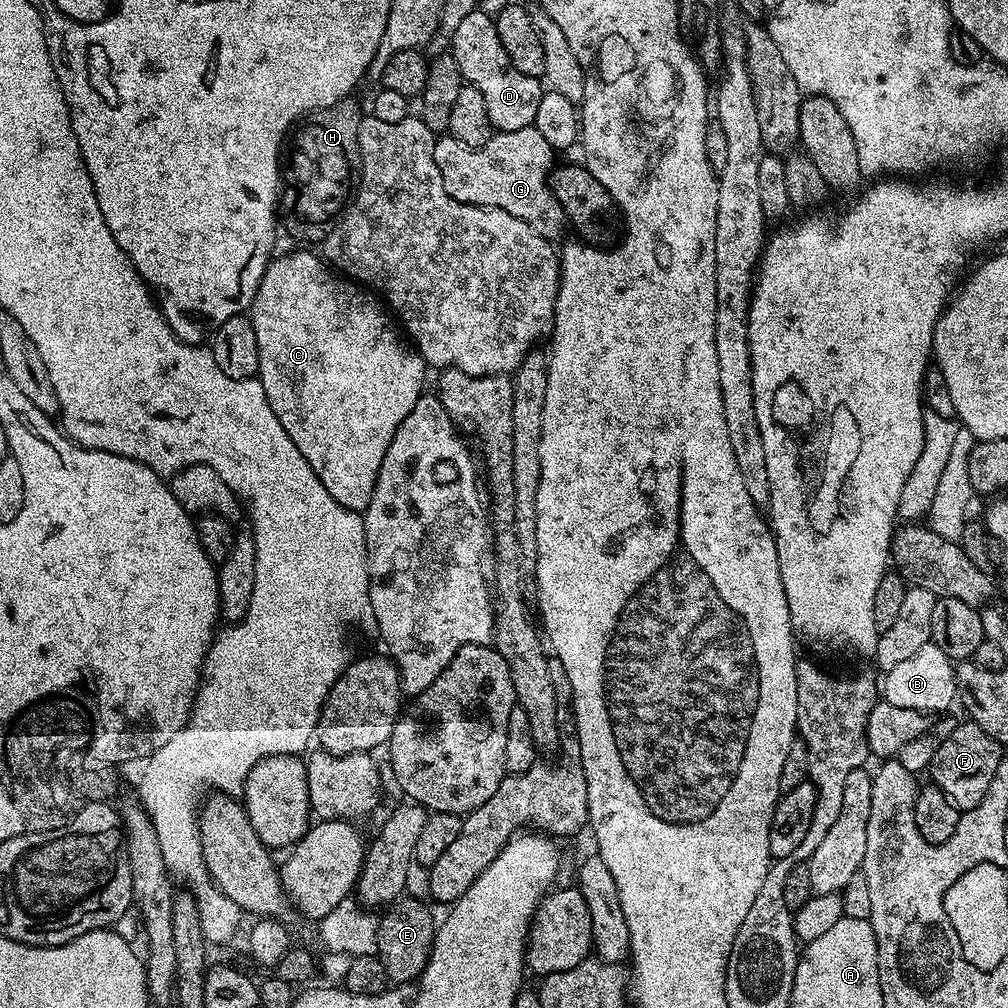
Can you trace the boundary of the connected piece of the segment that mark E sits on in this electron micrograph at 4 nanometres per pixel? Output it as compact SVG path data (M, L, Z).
M411 894L392 901L383 909L382 915L376 925L375 955L380 957L385 977L393 985L410 984L428 964L428 955L432 952L432 943L436 937L437 921L432 921L431 910Z

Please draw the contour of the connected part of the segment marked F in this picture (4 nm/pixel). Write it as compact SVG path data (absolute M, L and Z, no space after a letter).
M971 722L957 723L954 734L950 734L950 738L946 738L946 742L942 742L934 754L930 769L931 783L942 789L954 807L961 810L976 808L998 774L1001 755L1002 745L990 738L986 730Z

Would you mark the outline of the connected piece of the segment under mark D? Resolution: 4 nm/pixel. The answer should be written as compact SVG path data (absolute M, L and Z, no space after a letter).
M483 10L471 12L458 22L456 28L451 29L450 36L450 51L458 62L458 70L464 76L465 85L478 89L482 98L486 98L486 114L490 114L493 129L509 132L533 127L546 91L545 85L541 77L522 74L522 70L514 66L502 38L498 36L495 19Z

